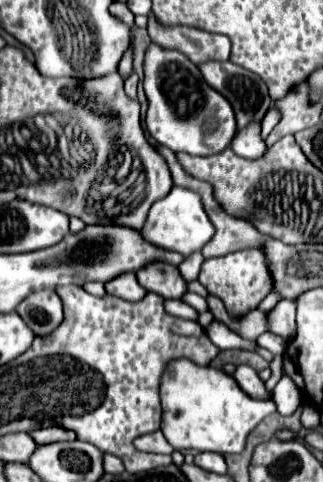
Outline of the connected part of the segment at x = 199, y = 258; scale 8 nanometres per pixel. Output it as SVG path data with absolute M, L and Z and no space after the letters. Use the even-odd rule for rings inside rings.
M193 253L189 255L178 267L181 275L186 282L197 279L204 257L201 253Z

